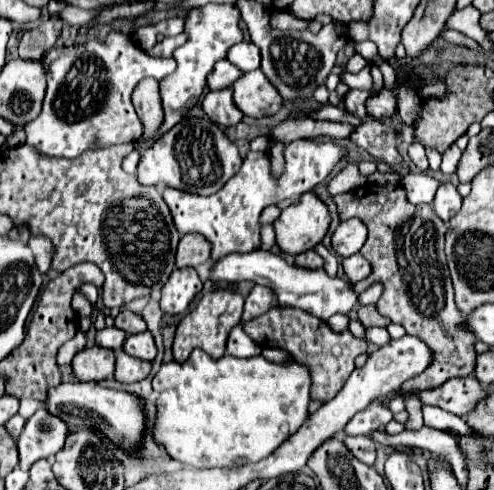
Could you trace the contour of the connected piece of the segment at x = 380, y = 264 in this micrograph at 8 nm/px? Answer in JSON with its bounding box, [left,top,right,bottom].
[334,182,478,428]

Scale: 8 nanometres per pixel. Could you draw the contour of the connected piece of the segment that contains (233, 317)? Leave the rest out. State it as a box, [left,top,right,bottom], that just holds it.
[172,290,244,362]

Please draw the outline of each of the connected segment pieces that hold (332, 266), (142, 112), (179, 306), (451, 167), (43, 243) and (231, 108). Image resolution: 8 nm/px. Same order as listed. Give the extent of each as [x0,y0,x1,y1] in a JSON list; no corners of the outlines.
[[314,244,338,276],[132,78,162,140],[160,268,202,314],[442,144,462,174],[28,236,54,272],[202,88,244,128]]

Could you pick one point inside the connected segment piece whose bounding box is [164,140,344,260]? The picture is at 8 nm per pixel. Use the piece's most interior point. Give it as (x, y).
(229, 219)

